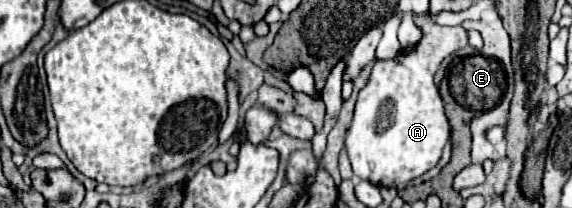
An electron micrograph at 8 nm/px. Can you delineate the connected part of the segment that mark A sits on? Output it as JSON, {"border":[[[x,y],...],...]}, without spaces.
{"border":[[[433,26],[423,30],[423,38],[395,60],[379,60],[373,66],[369,84],[359,92],[353,124],[345,146],[353,174],[375,186],[399,186],[411,182],[437,166],[443,146],[449,142],[449,122],[433,76],[451,52],[467,44],[461,26]]]}

